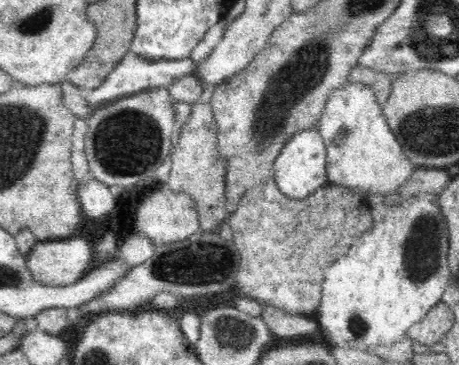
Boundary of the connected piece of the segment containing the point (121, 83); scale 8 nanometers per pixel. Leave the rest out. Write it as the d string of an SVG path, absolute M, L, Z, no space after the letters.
M128 51L122 60L114 67L114 70L103 80L98 88L91 89L86 92L85 99L89 106L99 108L106 106L124 96L136 94L136 92L144 92L150 88L167 87L175 80L180 80L186 74L193 74L197 69L196 64L190 57L184 60L148 60L136 55L134 51Z

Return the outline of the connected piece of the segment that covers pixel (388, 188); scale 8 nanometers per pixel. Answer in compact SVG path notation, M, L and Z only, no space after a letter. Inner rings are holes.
M346 82L344 88L334 90L316 129L327 148L328 184L342 185L367 200L370 194L393 195L412 179L416 166L408 160L369 86Z

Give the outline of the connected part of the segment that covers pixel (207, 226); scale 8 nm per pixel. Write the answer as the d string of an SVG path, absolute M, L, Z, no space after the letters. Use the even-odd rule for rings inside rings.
M196 102L188 122L182 126L174 152L170 154L172 162L167 185L172 193L184 193L192 197L198 211L201 232L212 233L230 218L226 209L226 161L217 154L218 125L214 120L211 103Z

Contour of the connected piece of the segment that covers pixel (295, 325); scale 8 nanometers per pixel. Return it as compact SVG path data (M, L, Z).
M264 304L264 312L261 317L264 323L271 330L271 333L278 338L302 338L302 336L312 336L318 333L319 323L310 318L304 320L304 315L294 315L280 310L270 304Z

